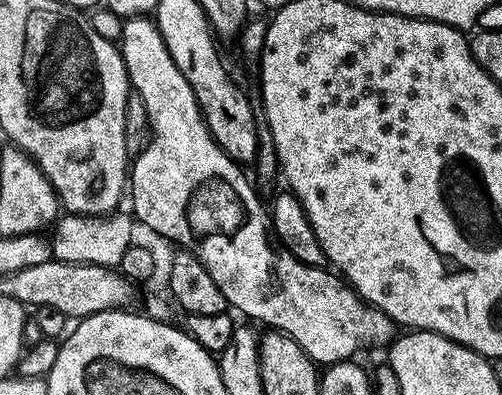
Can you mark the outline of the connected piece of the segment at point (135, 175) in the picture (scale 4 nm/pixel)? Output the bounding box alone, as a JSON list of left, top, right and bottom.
[118,16,394,364]

